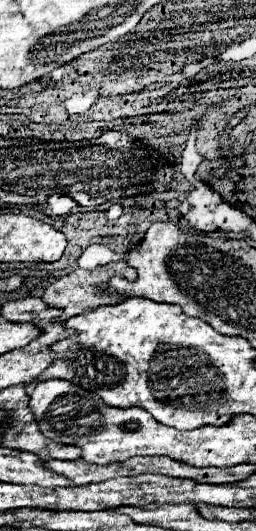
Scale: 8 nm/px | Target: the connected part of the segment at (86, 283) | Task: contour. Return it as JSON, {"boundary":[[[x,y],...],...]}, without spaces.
{"boundary":[[[125,260],[109,262],[109,264],[105,264],[105,266],[101,266],[101,268],[95,268],[95,270],[81,270],[81,268],[77,268],[75,272],[69,272],[67,276],[59,278],[57,282],[53,282],[53,284],[43,292],[41,298],[43,298],[43,302],[49,304],[51,308],[59,308],[59,310],[61,310],[59,320],[67,320],[67,318],[71,318],[71,316],[75,316],[75,314],[81,314],[81,312],[85,312],[85,310],[89,310],[89,308],[97,308],[97,306],[101,306],[101,304],[117,304],[123,296],[115,296],[115,294],[109,296],[109,294],[97,294],[97,292],[95,292],[95,286],[97,286],[97,288],[105,288],[105,286],[107,286],[109,276],[133,276],[133,268],[129,268],[129,266],[125,264]]]}

